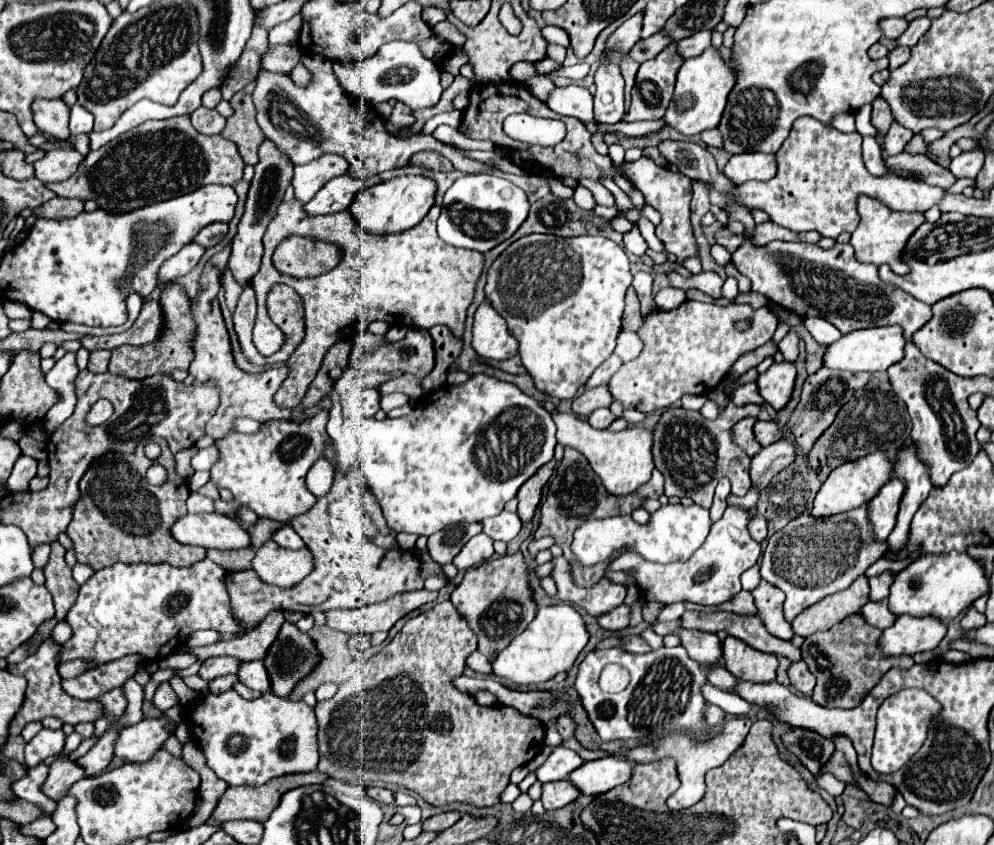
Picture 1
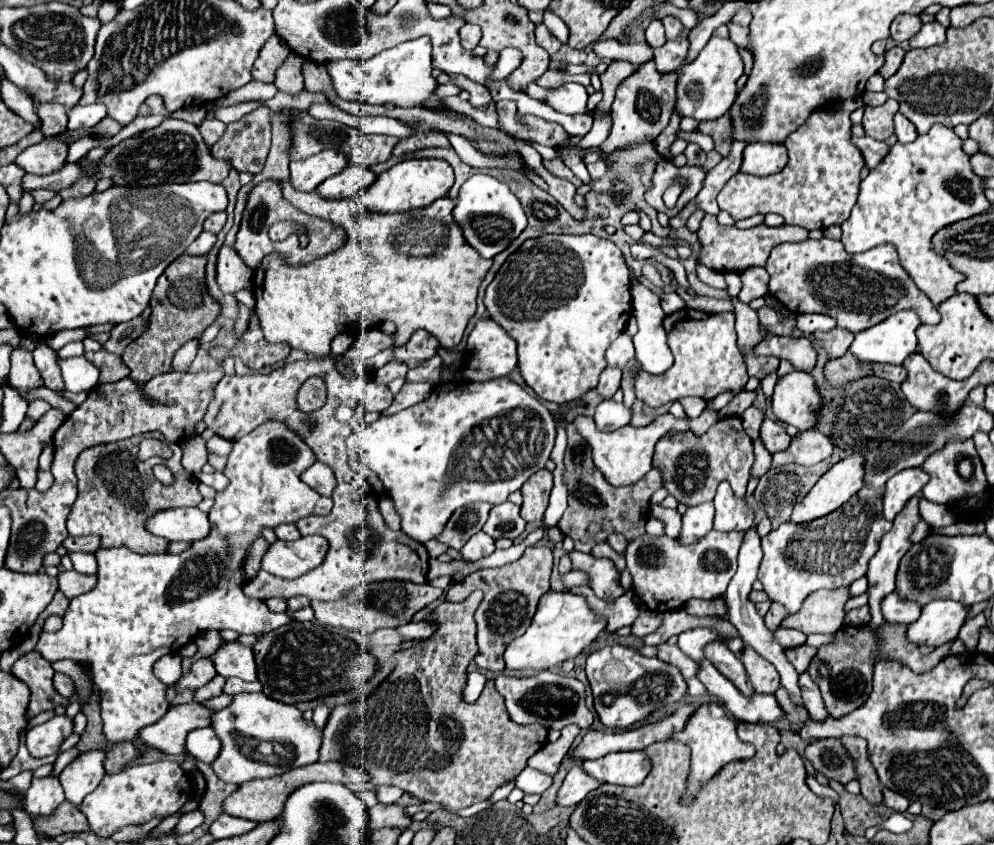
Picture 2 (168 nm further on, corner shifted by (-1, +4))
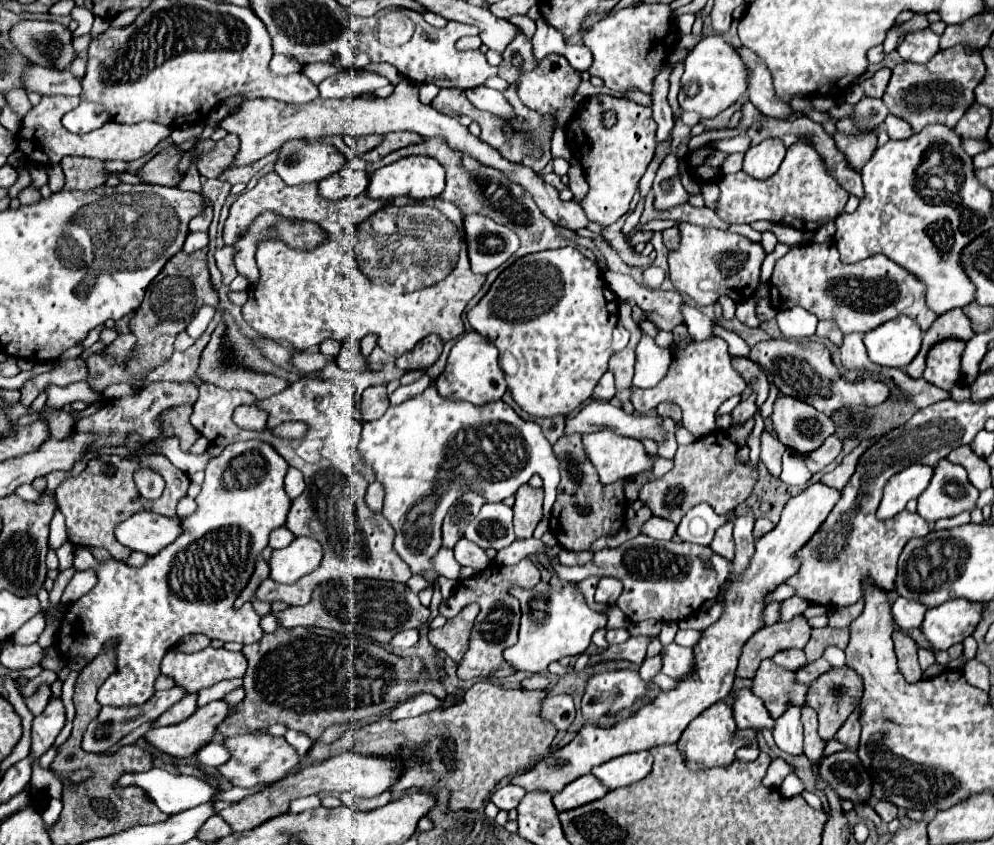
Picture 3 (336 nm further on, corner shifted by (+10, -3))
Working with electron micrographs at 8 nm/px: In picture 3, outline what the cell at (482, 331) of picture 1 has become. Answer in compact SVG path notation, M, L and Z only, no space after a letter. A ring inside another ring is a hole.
M477 332L463 334L451 348L447 366L441 372L441 376L435 380L435 386L439 396L447 400L465 400L477 406L501 400L503 394L507 392L507 386L505 386L505 376L497 362L497 348L493 344L487 344L487 340Z

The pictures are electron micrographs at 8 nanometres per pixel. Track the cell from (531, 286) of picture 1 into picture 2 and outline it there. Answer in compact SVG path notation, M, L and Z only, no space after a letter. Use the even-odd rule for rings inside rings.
M592 233L588 235L544 235L544 237L536 237L536 239L528 239L522 243L520 249L516 249L508 259L506 263L500 267L500 271L496 273L494 281L488 285L486 289L486 297L484 297L484 305L490 313L490 317L500 325L504 327L504 331L516 339L518 343L518 369L526 381L528 387L532 387L536 391L536 395L540 399L546 399L546 401L554 401L554 403L568 403L568 401L574 401L574 399L580 399L588 389L594 389L596 383L598 383L598 375L604 371L606 367L606 359L604 359L604 353L606 349L612 345L612 341L624 331L628 319L632 317L632 295L630 295L630 269L626 265L626 259L622 255L622 251L616 247L616 243L608 241L608 239L602 239L602 237L596 237Z

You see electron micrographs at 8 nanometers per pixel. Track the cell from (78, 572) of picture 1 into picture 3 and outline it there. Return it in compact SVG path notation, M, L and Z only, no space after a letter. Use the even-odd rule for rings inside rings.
M65 542L61 548L57 548L59 570L65 570L65 568L73 566L73 550L75 550L75 546L71 542Z

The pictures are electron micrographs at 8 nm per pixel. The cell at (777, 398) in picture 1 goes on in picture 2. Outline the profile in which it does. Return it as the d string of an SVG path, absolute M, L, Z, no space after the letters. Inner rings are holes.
M792 371L778 379L772 393L772 409L778 421L790 423L796 429L812 429L818 421L822 399L814 379L806 371Z

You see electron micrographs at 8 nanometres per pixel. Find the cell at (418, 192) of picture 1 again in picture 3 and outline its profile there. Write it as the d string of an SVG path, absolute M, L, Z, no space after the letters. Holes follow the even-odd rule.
M407 156L389 166L383 166L371 174L367 194L371 198L393 198L393 196L411 196L415 200L435 198L445 188L445 168L429 156Z

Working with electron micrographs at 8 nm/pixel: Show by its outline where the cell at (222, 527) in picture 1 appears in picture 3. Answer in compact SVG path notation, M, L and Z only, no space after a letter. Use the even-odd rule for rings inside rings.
M137 512L115 528L115 538L129 550L155 556L181 534L179 518L165 518L153 512Z

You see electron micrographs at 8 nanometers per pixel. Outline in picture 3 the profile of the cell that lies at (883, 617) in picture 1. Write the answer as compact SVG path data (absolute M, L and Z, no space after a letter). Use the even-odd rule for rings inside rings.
M897 598L891 606L891 614L893 614L895 624L905 630L919 628L927 610L929 608L925 608L925 604L917 604L915 600L905 600L905 598Z

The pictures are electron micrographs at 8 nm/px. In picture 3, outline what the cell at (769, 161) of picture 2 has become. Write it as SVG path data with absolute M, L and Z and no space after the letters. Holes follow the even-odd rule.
M769 138L763 140L757 146L751 146L745 154L745 162L743 162L743 170L749 172L749 176L753 178L769 178L773 176L773 172L779 170L783 158L785 158L785 146L781 144L781 140Z

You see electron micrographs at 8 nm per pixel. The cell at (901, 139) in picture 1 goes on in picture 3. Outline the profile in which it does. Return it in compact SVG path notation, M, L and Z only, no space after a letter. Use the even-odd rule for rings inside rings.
M889 114L889 116L885 118L885 128L887 128L887 132L889 132L889 138L893 138L893 140L903 140L903 138L909 138L909 136L913 134L911 124L905 122L905 120L901 120L901 118L895 116L895 114Z

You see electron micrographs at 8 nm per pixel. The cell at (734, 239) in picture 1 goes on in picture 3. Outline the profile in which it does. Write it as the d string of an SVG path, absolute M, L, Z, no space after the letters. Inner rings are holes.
M687 222L679 224L679 232L679 248L669 252L669 276L681 294L691 296L697 304L715 304L719 296L729 296L733 302L745 302L755 294L761 264L765 260L761 244L755 244L741 234L693 226Z

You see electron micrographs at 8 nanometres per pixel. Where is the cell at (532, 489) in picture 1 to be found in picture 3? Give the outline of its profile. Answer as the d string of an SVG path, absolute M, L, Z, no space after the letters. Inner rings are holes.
M523 484L515 492L515 536L517 538L531 538L537 522L541 520L541 508L543 508L543 488L531 488Z

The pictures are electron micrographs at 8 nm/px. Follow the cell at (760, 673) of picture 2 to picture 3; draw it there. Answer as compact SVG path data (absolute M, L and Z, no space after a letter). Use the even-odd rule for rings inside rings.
M763 660L753 678L753 694L765 702L771 718L779 718L789 706L805 706L807 688L795 680L795 672L777 666L773 660Z

